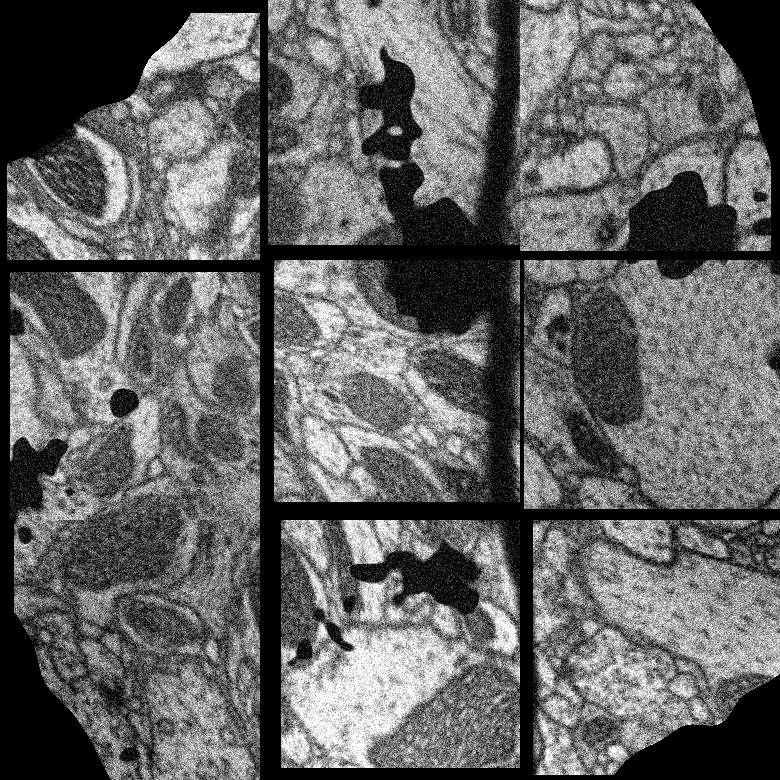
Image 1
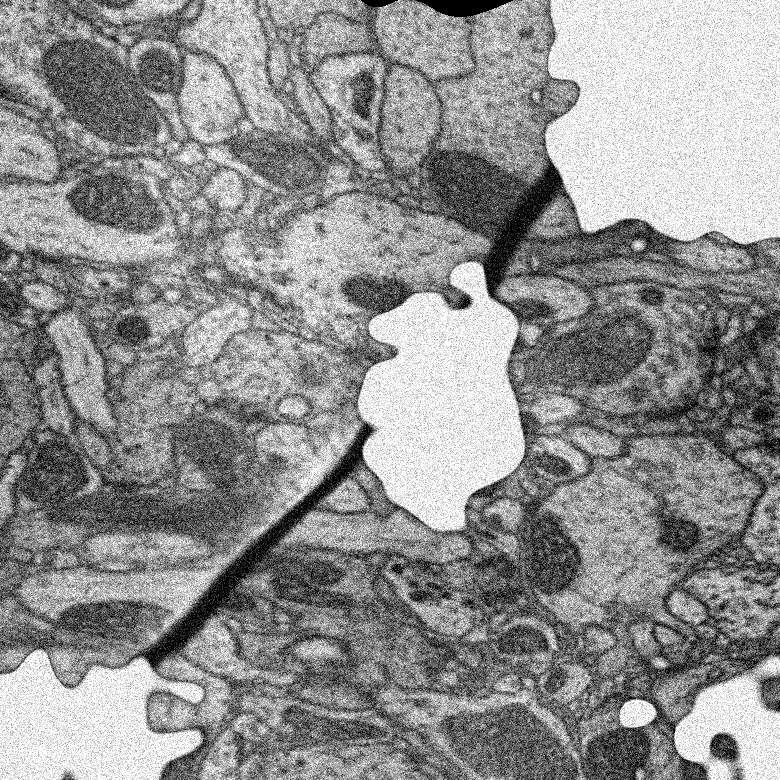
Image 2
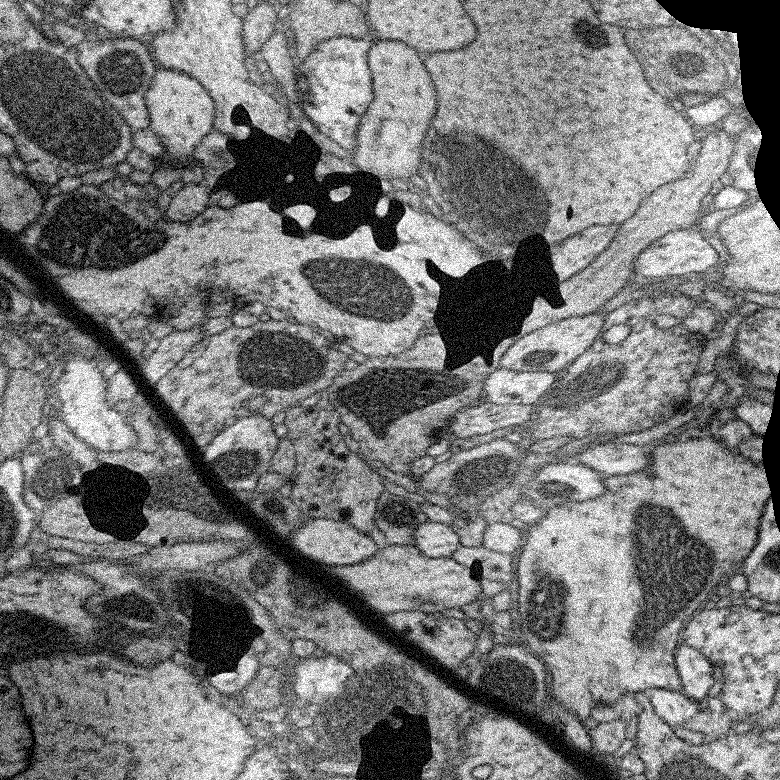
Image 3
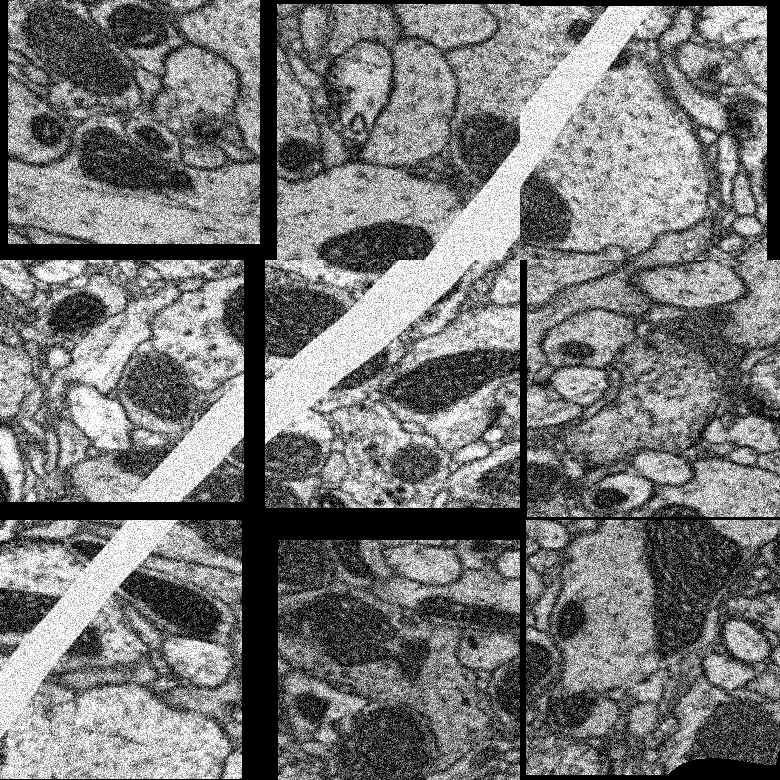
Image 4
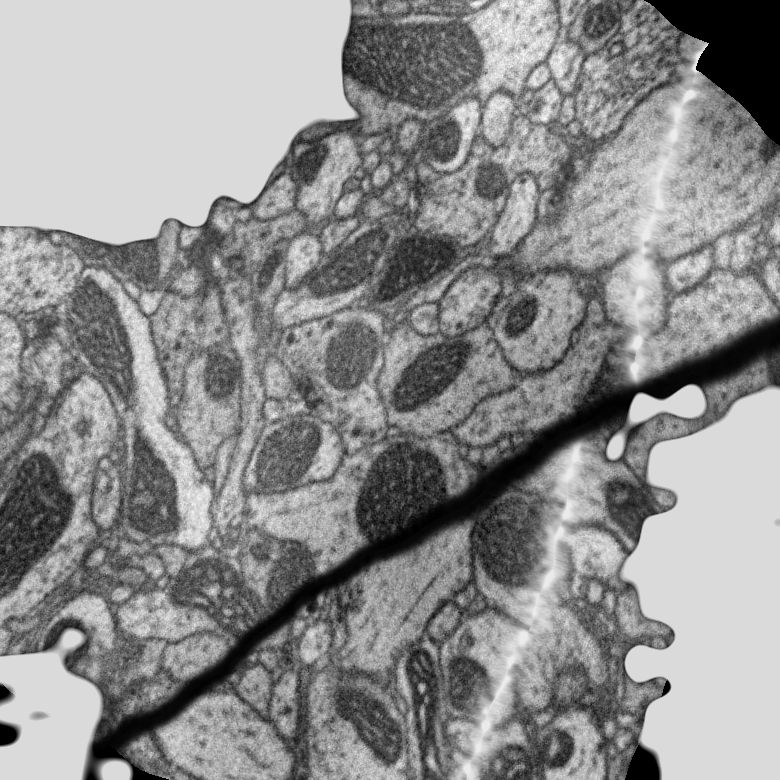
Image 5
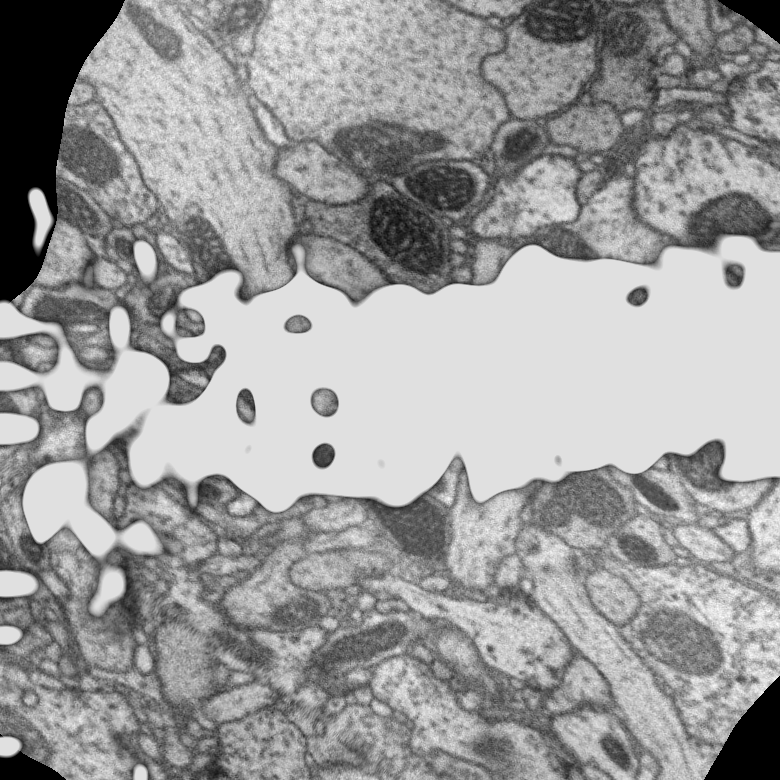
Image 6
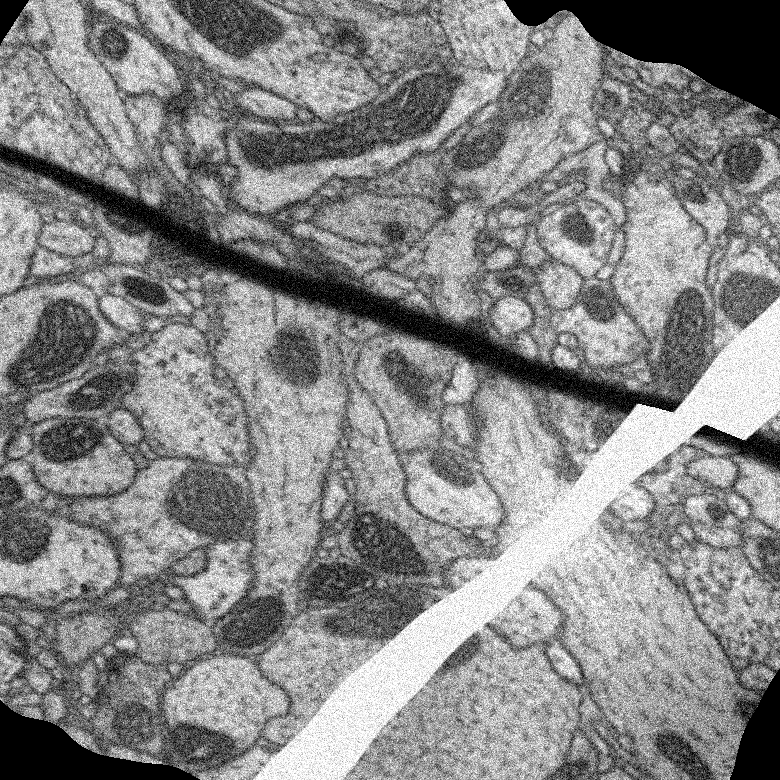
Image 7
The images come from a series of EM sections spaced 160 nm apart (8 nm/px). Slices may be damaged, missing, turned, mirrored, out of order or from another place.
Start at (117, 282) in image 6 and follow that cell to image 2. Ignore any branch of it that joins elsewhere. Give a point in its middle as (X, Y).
(594, 442)

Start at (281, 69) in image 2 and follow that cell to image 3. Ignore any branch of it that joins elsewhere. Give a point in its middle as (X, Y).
(258, 24)

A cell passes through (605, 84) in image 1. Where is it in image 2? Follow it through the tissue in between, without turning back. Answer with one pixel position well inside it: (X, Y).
(314, 111)

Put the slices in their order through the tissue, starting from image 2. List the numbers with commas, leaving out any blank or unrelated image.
2, 3, 4, 1, 5, 7, 6

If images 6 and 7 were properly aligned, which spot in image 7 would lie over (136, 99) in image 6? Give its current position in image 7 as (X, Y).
(693, 673)

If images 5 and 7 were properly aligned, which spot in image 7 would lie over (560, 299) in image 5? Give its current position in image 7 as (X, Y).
(489, 520)

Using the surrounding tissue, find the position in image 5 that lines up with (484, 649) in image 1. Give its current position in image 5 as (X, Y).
(440, 131)

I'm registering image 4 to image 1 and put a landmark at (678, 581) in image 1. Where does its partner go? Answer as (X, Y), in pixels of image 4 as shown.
(751, 292)

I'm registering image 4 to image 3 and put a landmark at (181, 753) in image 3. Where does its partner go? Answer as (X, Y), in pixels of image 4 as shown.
(167, 759)

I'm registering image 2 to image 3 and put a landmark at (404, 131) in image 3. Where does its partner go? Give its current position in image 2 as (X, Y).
(417, 153)

